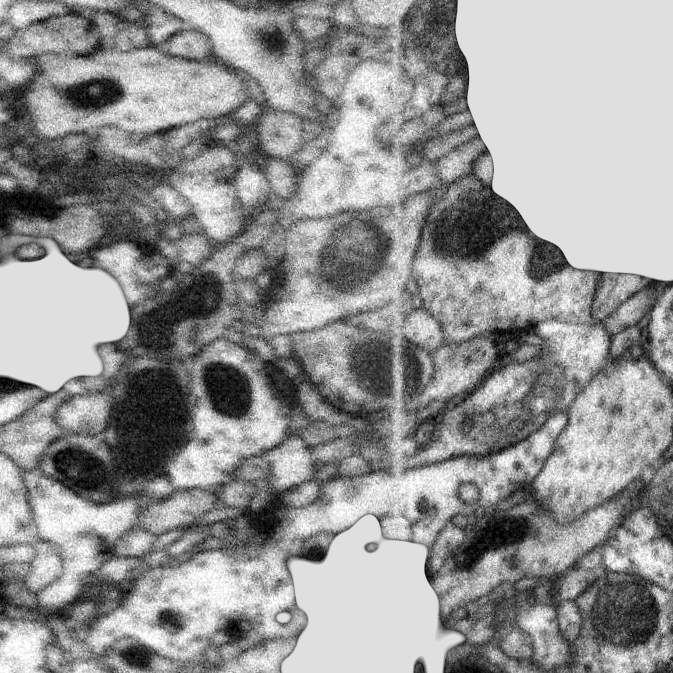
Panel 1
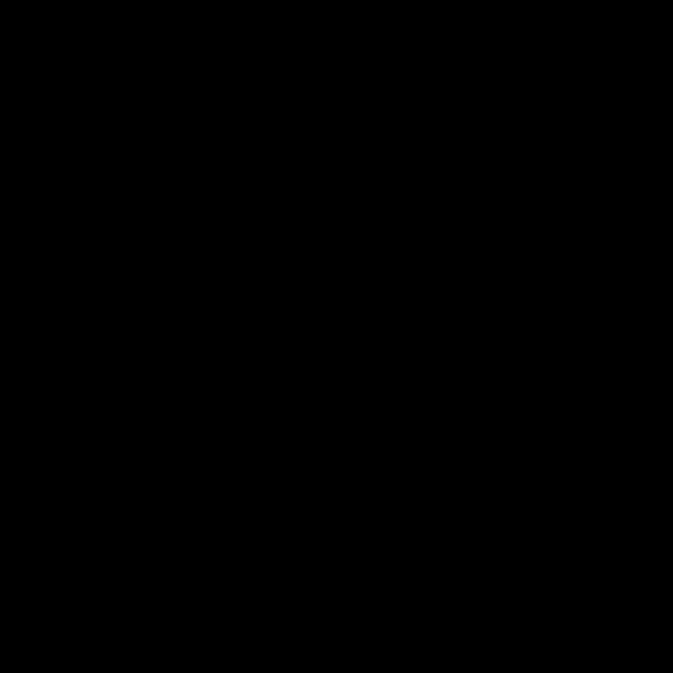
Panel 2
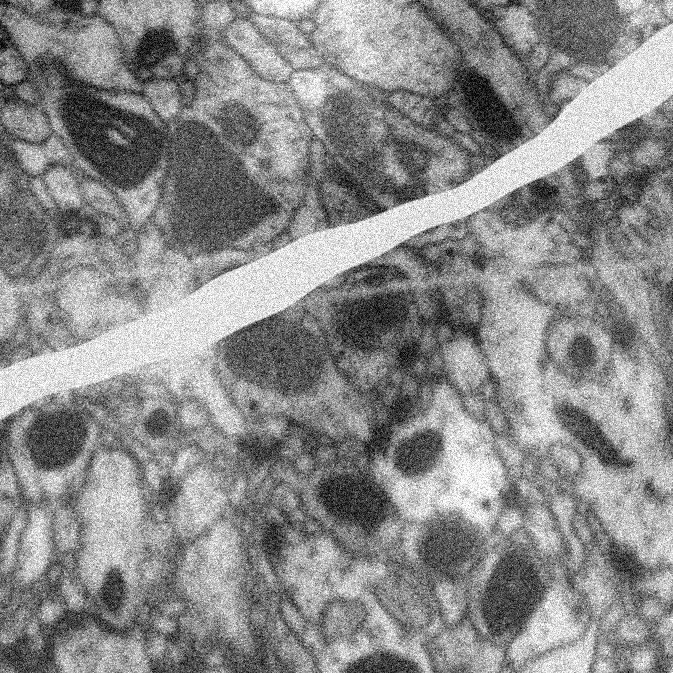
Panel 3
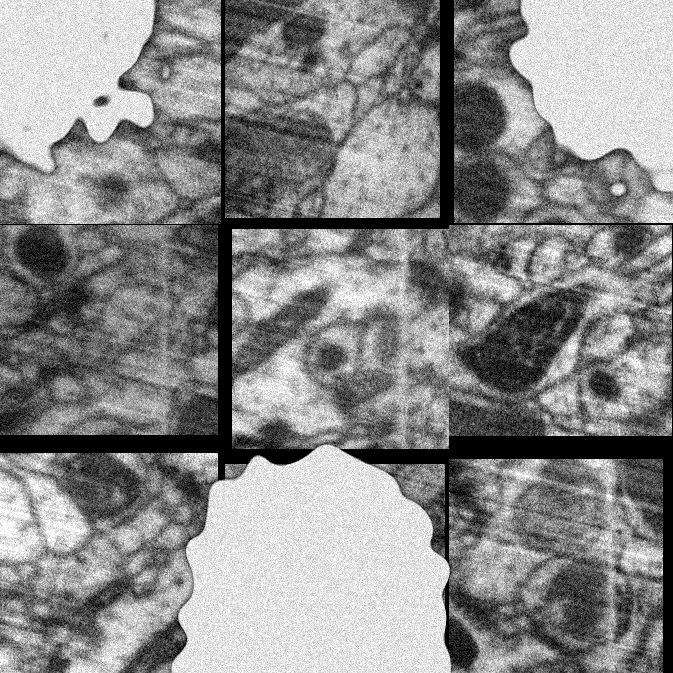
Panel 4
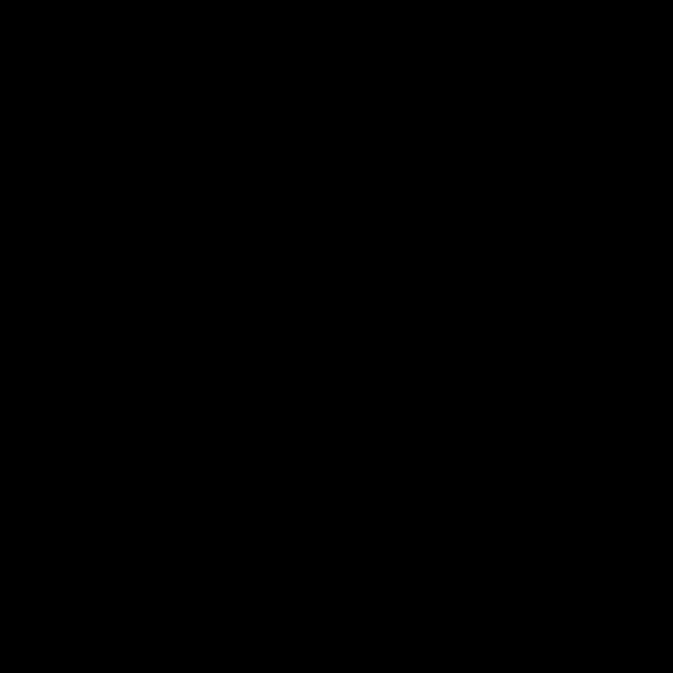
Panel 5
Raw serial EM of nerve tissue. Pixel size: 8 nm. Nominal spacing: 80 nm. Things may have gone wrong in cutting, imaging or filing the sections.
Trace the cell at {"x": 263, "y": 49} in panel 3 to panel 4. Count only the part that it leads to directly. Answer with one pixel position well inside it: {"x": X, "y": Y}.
{"x": 376, "y": 61}

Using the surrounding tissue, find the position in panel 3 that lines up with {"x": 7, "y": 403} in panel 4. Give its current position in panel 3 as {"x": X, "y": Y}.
{"x": 212, "y": 466}

